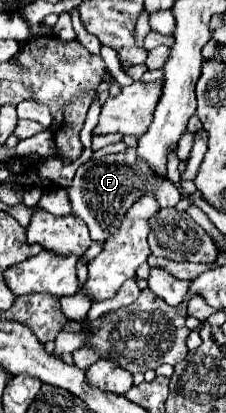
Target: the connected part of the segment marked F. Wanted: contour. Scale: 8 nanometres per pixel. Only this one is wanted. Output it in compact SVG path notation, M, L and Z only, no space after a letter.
M128 147L126 153L106 155L98 163L96 159L88 159L86 163L82 163L72 179L72 185L66 187L66 193L72 205L72 213L88 225L90 237L94 241L106 241L120 229L126 209L130 209L130 205L138 197L142 197L146 189L154 189L162 207L176 207L176 201L180 201L180 193L172 181L166 179L160 181L160 185L150 185L150 169L146 169L146 165L138 161L136 149Z

